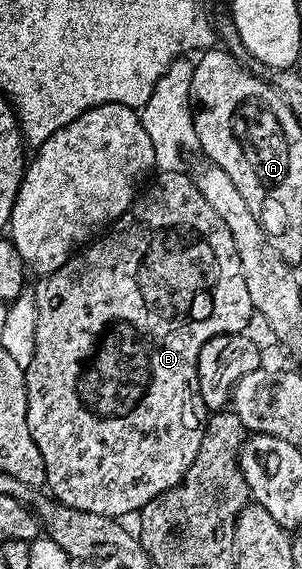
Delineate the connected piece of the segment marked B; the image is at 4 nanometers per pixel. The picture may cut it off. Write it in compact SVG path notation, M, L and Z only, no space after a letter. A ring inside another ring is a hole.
M186 171L159 172L157 174L159 176L158 181L152 182L150 190L146 194L143 192L141 196L135 199L127 213L122 214L117 221L109 226L108 231L101 234L101 237L103 237L100 241L98 241L99 239L91 240L85 248L75 252L74 256L65 265L62 265L56 271L37 278L38 286L34 289L34 354L30 357L30 365L28 361L25 366L26 394L28 395L28 431L32 431L32 439L36 443L36 447L40 447L40 455L44 459L44 467L46 468L45 488L59 506L67 509L79 509L81 512L92 512L96 515L122 519L125 513L137 514L142 506L150 502L156 495L160 495L164 491L171 489L176 483L180 483L180 479L188 471L188 467L192 467L192 459L196 459L196 451L200 451L200 439L202 438L204 409L200 404L198 395L198 356L200 355L200 347L204 347L204 343L208 343L208 339L212 339L216 335L243 332L248 319L255 313L252 295L248 295L248 287L244 283L244 271L240 267L240 255L236 255L236 243L232 243L232 231L228 231L224 219L220 219L220 215L216 215L216 211L212 211L212 207L208 207L208 199L204 199L204 195L196 187L194 177L187 173Z

